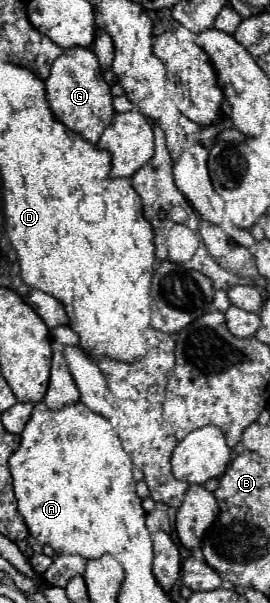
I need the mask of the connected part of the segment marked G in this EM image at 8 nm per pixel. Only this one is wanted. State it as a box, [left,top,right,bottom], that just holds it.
[44,49,112,143]

